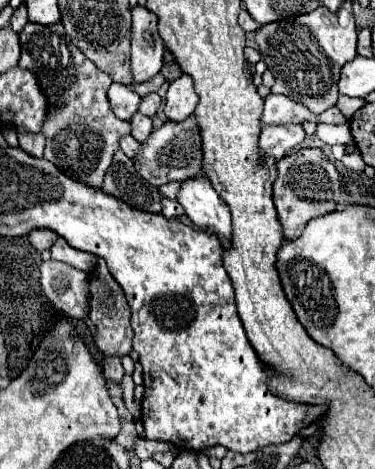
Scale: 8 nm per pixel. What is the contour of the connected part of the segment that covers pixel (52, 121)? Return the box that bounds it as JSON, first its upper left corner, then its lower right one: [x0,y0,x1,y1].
[19,22,131,188]

